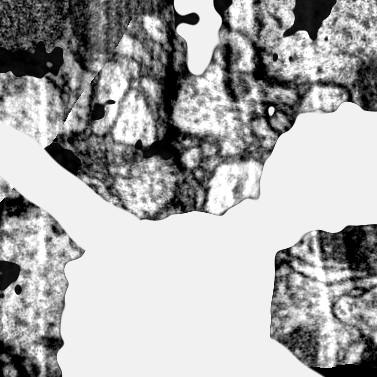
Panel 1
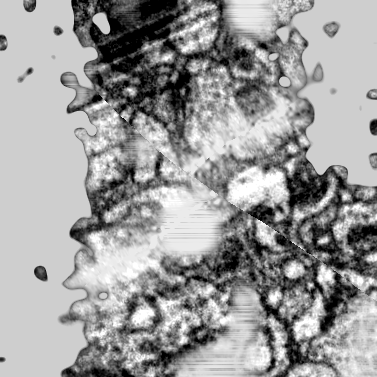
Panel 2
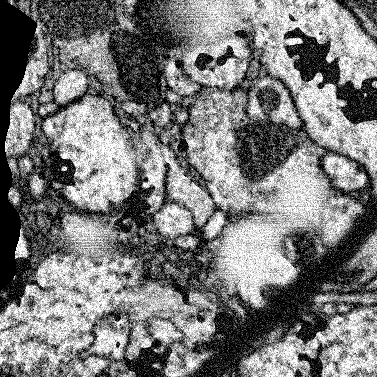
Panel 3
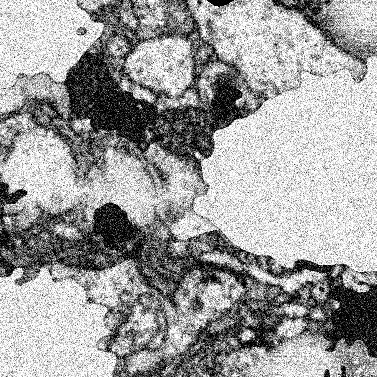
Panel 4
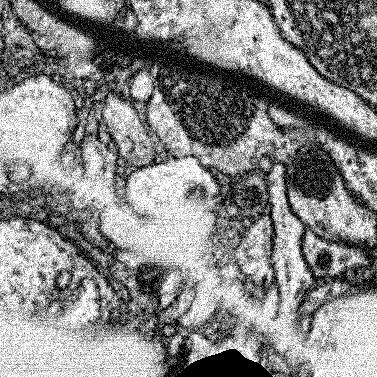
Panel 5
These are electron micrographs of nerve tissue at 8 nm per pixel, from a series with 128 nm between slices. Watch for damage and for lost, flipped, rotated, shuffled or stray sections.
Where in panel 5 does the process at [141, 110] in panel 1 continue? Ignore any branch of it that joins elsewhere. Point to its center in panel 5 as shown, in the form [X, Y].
[134, 145]

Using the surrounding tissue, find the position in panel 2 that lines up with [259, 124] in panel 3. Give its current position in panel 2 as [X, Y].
[239, 88]

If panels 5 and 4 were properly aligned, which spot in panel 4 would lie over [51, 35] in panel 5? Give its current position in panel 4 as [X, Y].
[40, 97]

